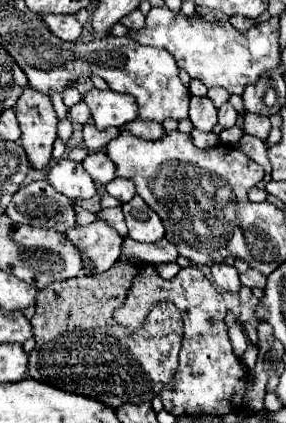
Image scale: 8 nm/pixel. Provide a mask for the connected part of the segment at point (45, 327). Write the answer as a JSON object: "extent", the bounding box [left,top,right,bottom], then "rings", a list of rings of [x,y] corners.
{"extent":[29,261,183,407],"rings":[[[117,261],[103,275],[97,275],[97,277],[71,277],[71,279],[65,279],[65,281],[59,281],[59,283],[51,283],[49,287],[45,287],[45,289],[39,291],[39,295],[37,295],[39,305],[37,305],[35,315],[31,319],[33,339],[37,343],[35,349],[29,353],[29,377],[31,379],[41,381],[41,383],[49,383],[49,385],[53,385],[57,389],[63,389],[63,391],[69,391],[69,393],[77,393],[77,395],[85,395],[85,397],[103,401],[109,407],[121,407],[125,403],[149,403],[151,397],[159,395],[159,391],[163,389],[163,385],[169,383],[171,375],[175,373],[177,353],[179,353],[181,341],[183,341],[183,325],[181,325],[181,319],[179,319],[179,311],[175,311],[175,307],[171,307],[171,305],[163,305],[163,307],[153,307],[151,309],[151,315],[147,315],[147,323],[145,323],[143,331],[127,331],[125,327],[119,327],[111,319],[111,311],[115,307],[119,307],[119,303],[123,303],[123,295],[127,293],[127,283],[131,283],[131,275],[135,275],[135,263],[131,263],[131,261]]]}

